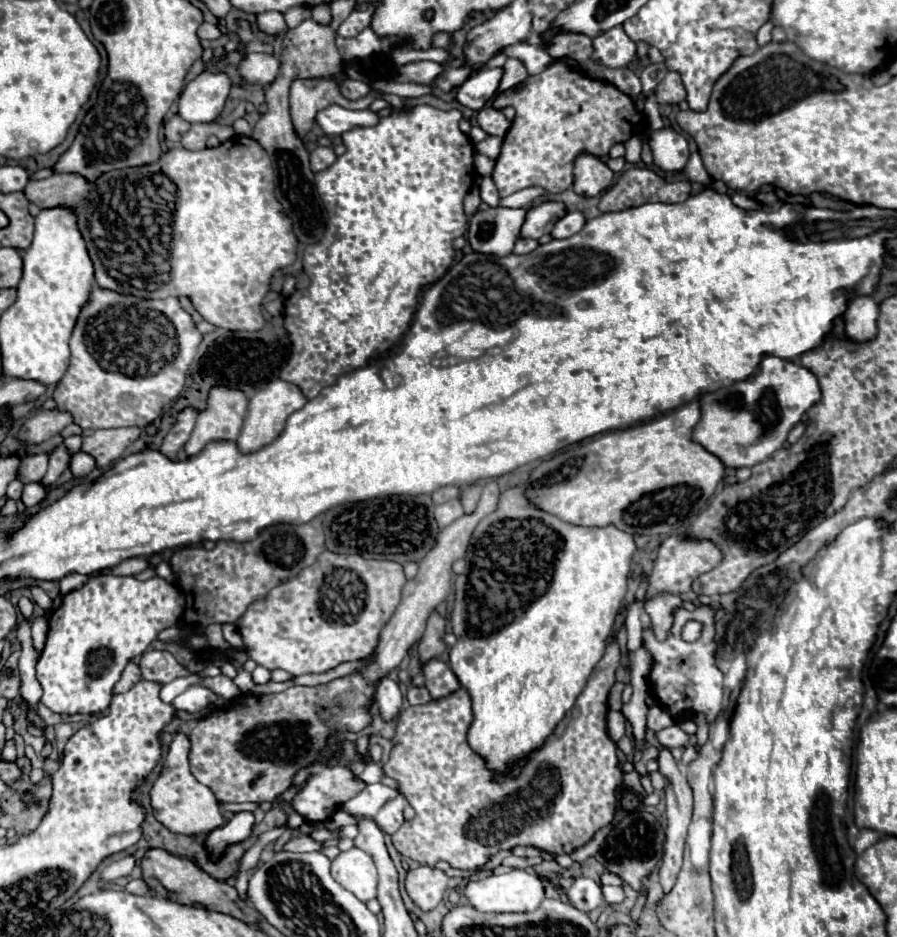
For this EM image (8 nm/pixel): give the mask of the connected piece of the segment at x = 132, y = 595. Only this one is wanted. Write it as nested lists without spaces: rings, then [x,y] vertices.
[[[96,576],[90,578],[82,588],[66,594],[60,608],[52,612],[48,624],[48,640],[36,664],[36,678],[44,690],[42,704],[56,714],[100,714],[114,698],[114,684],[120,680],[122,670],[130,658],[140,656],[156,640],[158,632],[166,626],[174,626],[182,620],[184,596],[180,590],[164,578],[150,578],[140,582],[132,576]]]

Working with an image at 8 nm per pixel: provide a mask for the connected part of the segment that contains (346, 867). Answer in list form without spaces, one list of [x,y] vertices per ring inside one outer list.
[[[360,848],[340,852],[332,860],[332,878],[362,902],[376,898],[378,874],[374,860]]]

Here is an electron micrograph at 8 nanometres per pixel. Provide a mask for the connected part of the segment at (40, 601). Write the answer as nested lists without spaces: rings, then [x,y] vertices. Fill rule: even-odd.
[[[30,586],[30,592],[32,592],[32,598],[34,602],[44,608],[44,610],[52,610],[52,600],[48,598],[48,594],[40,588],[40,586]]]

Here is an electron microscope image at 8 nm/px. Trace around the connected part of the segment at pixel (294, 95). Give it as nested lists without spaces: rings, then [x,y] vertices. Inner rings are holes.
[[[294,80],[290,88],[290,116],[294,130],[298,138],[304,138],[312,126],[316,126],[320,110],[332,104],[342,104],[348,110],[366,110],[378,96],[380,92],[372,90],[368,96],[352,102],[342,98],[336,80]]]

